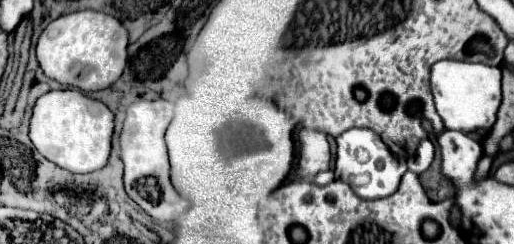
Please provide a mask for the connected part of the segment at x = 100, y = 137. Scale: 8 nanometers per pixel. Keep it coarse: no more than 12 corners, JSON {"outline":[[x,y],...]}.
{"outline":[[78,89],[34,105],[30,139],[72,173],[106,165],[114,113]]}

